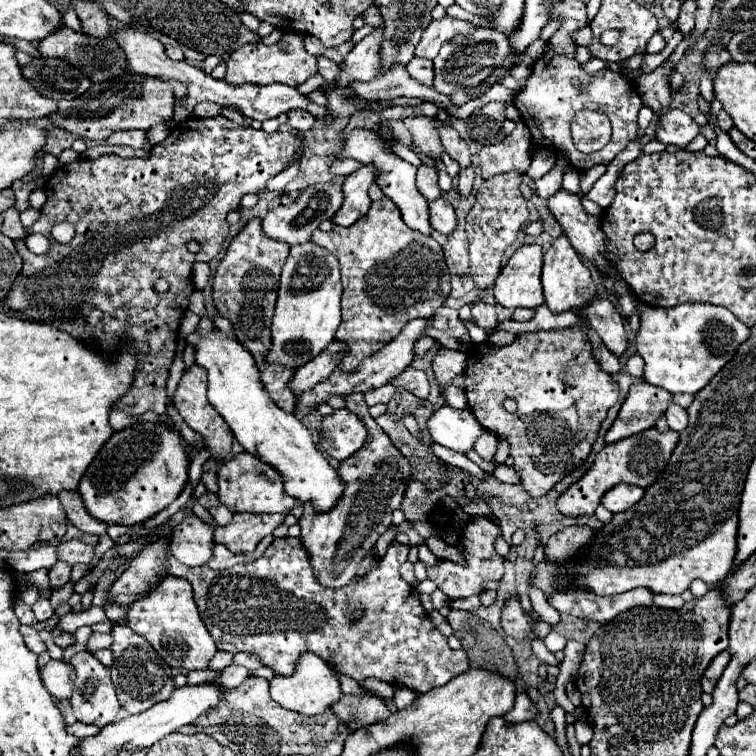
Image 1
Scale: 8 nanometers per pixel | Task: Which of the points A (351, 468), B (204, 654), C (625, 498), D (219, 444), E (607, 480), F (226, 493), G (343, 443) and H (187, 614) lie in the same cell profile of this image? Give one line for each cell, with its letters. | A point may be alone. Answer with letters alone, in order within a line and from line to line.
A
B H
C
D
E
F
G

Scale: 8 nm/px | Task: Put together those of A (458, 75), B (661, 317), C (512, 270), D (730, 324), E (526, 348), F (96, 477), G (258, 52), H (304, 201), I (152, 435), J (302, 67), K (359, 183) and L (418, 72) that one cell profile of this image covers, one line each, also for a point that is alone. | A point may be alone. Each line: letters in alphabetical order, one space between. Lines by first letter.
A
B D
C
E
F I
G J
H
K
L

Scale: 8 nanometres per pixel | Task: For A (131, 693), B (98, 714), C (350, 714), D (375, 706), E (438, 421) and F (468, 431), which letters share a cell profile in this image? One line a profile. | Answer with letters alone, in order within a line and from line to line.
A
B
C D
E F

